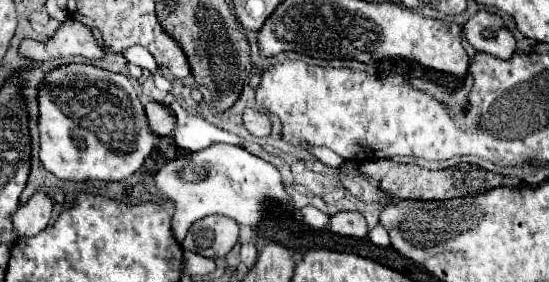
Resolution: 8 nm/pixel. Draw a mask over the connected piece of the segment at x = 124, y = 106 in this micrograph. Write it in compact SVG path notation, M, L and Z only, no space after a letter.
M85 63L59 67L47 75L39 91L39 131L43 167L65 181L123 181L161 141L151 131L129 77Z

